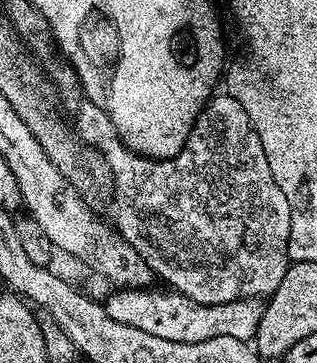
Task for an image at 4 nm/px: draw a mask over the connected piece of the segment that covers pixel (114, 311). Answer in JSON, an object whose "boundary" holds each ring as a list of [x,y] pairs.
{"boundary":[[[115,290],[107,296],[105,307],[109,318],[137,326],[145,334],[169,338],[169,342],[205,342],[205,338],[237,338],[254,341],[258,322],[264,310],[264,301],[254,296],[248,300],[234,300],[224,304],[198,304],[174,290]]]}

